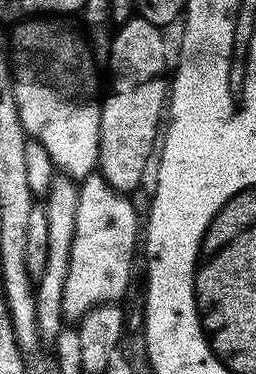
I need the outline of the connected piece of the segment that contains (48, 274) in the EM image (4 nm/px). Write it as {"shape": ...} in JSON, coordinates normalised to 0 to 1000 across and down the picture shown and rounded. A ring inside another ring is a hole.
{"shape":[[[230,465],[199,484],[199,505],[184,511],[176,527],[176,564],[191,604],[191,701],[176,701],[176,722],[145,741],[137,762],[145,882],[152,885],[152,906],[168,914],[211,912],[254,874],[246,789],[254,786],[254,743],[270,733],[270,701],[277,698],[285,604],[301,604],[305,516],[309,492],[277,473]]]}

